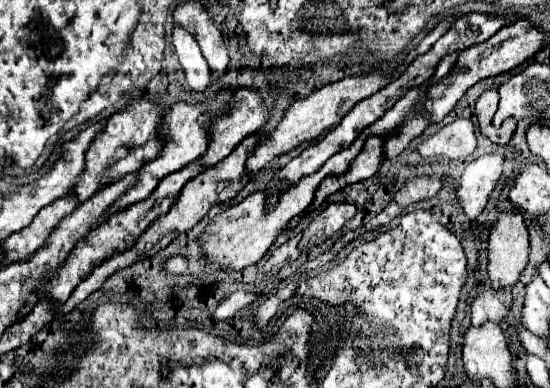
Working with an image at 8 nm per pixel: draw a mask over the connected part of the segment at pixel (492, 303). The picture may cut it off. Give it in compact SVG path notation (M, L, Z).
M488 287L484 293L480 293L474 301L472 301L472 325L484 325L486 321L502 321L504 317L508 317L512 307L512 297L508 289L492 289Z

